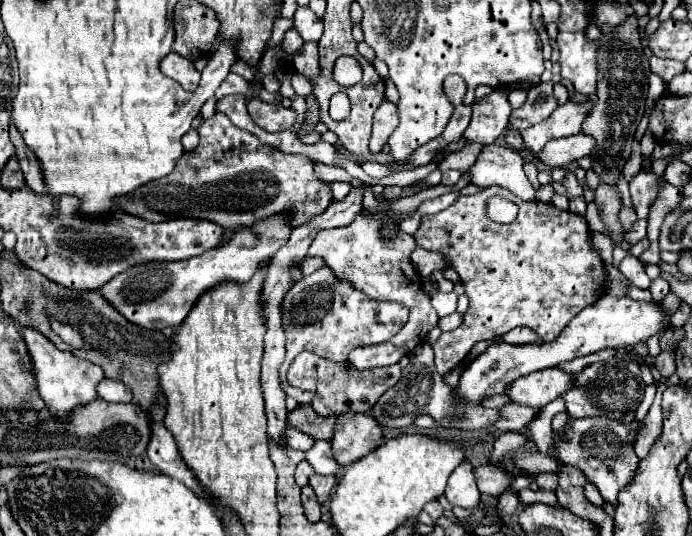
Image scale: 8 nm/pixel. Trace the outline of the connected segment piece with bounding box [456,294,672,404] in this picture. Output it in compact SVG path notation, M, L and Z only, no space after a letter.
M604 294L602 300L584 308L580 316L576 316L564 332L546 344L524 344L524 346L510 346L510 344L490 344L470 366L466 366L456 392L472 404L480 404L480 400L488 394L500 394L506 386L526 374L536 370L552 368L558 362L574 360L578 356L594 354L606 348L622 348L622 346L636 346L646 342L650 336L666 330L670 326L672 314L664 310L660 302L638 302L628 296L610 296Z

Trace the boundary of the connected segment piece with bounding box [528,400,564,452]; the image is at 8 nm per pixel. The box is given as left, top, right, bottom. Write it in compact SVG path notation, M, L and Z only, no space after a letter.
M554 400L546 404L544 408L540 408L540 416L536 416L536 420L532 420L532 424L528 426L528 434L534 440L534 444L540 448L540 452L548 452L548 448L552 446L550 422L552 422L552 416L562 410L564 410L564 402Z

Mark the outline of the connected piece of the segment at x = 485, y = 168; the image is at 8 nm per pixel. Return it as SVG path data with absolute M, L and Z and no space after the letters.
M492 144L492 148L482 148L476 162L462 172L470 178L470 184L478 188L492 185L508 188L514 196L522 200L534 200L534 188L524 174L524 158L518 150Z

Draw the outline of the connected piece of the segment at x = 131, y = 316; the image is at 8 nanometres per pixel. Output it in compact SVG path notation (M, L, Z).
M270 216L268 220L260 220L252 228L242 228L232 234L230 242L208 250L200 256L194 256L184 262L150 262L128 268L126 272L114 276L108 284L102 286L102 296L120 312L128 322L138 324L150 330L162 330L166 326L180 326L194 306L196 298L224 280L248 282L258 264L266 262L274 256L274 252L288 242L292 228L284 216Z

